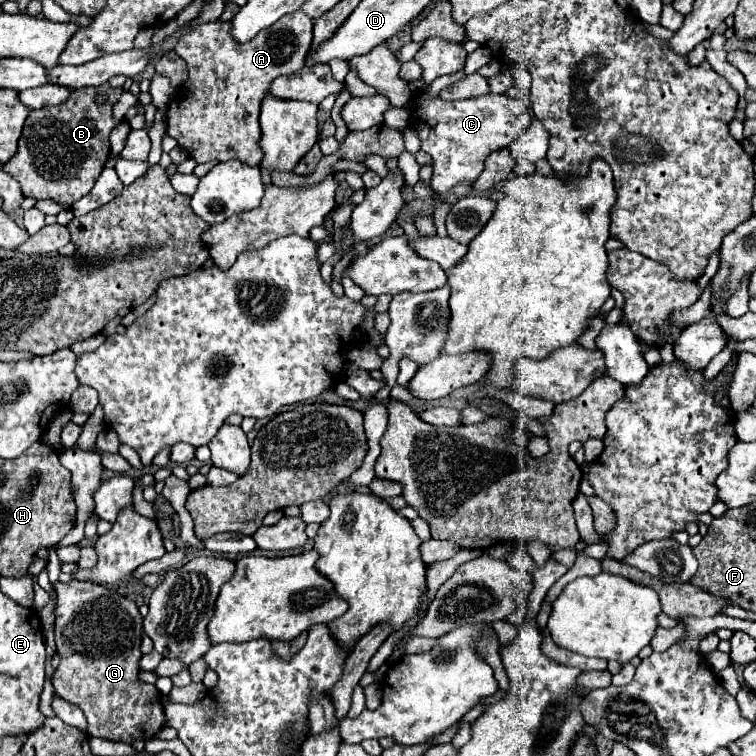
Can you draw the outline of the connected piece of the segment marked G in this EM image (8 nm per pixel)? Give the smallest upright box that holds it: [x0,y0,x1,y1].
[52,581,166,743]

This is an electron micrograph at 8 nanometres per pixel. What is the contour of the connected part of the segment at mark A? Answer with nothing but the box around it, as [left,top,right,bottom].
[168,11,312,165]

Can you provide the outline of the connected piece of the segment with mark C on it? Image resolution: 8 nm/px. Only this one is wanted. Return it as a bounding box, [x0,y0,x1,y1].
[408,93,532,193]

